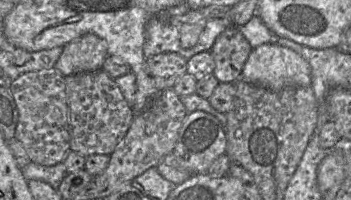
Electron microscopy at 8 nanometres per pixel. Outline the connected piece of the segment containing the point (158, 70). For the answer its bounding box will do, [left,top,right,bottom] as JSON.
[146,52,188,91]

